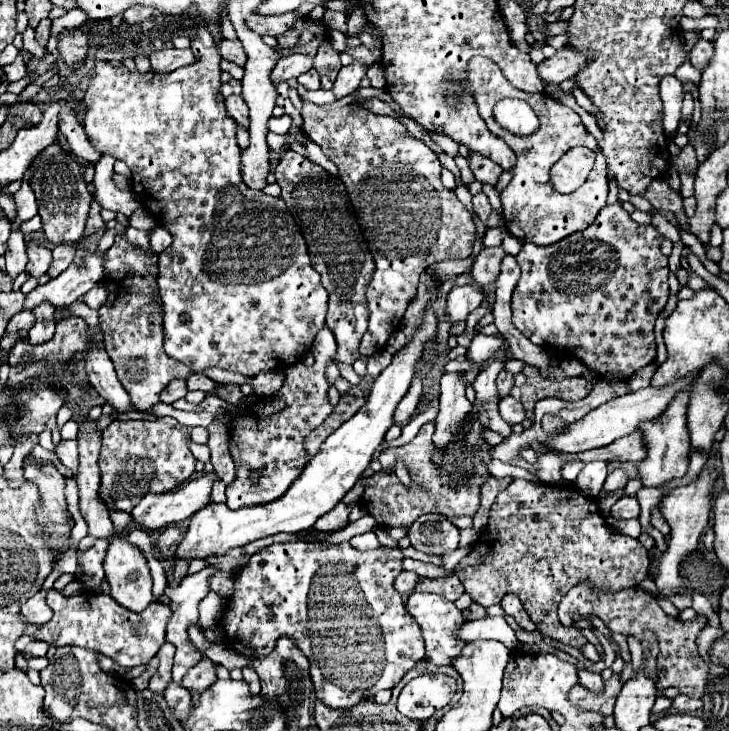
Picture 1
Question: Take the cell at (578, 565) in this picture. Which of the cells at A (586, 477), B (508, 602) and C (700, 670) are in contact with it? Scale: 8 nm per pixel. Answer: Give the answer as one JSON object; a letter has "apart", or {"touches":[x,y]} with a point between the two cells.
{"A":{"touches":[581,492]},"B":{"touches":[523,607]},"C":{"touches":[595,587]}}

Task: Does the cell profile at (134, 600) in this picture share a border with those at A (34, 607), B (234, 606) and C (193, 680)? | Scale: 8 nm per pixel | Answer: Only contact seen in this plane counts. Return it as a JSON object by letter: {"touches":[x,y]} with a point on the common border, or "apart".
{"A":"apart","B":"apart","C":"apart"}

